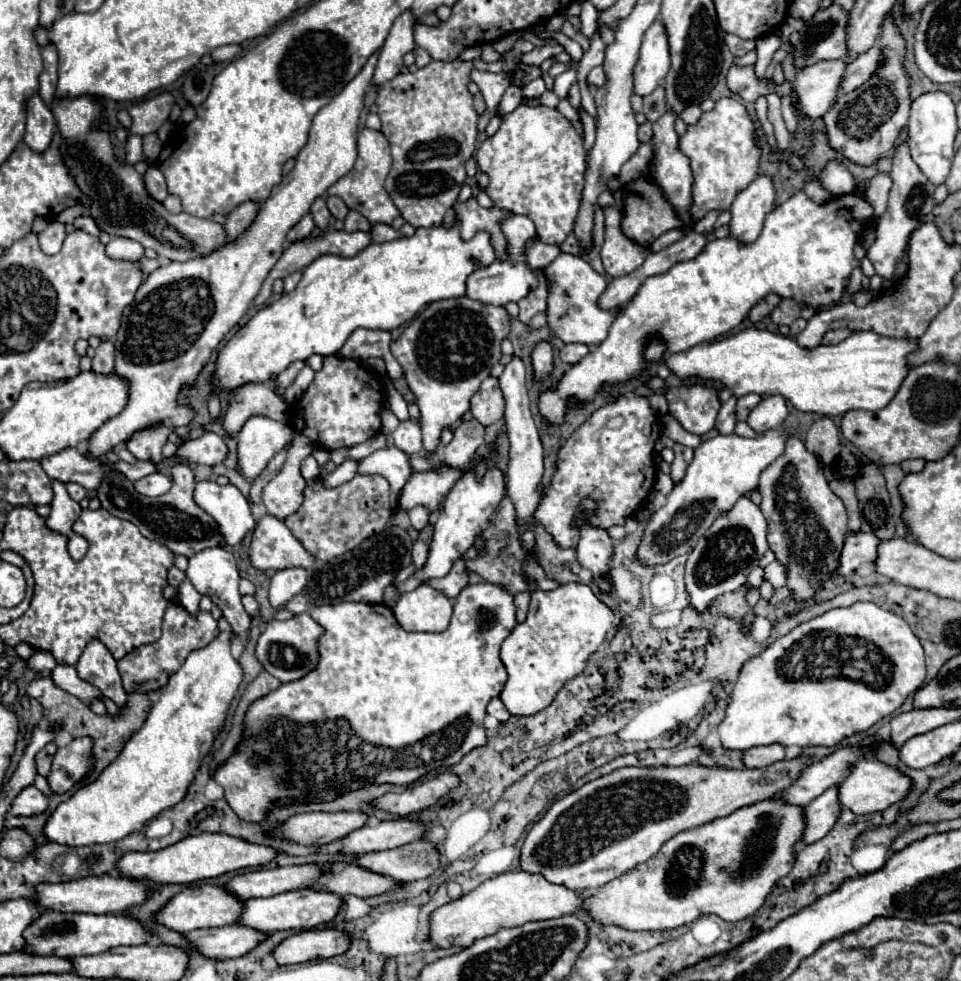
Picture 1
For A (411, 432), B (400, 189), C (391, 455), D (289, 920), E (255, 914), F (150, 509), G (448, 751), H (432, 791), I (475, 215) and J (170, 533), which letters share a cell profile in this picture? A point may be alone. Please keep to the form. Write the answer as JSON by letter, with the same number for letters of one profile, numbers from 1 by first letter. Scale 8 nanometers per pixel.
{"A":1,"B":2,"C":3,"D":4,"E":4,"F":5,"G":6,"H":7,"I":8,"J":5}

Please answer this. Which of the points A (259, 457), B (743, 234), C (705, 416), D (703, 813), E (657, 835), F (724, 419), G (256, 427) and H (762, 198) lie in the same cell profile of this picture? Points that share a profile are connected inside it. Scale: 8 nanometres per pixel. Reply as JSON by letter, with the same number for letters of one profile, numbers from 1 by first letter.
{"A":1,"B":2,"C":3,"D":4,"E":4,"F":5,"G":1,"H":2}

